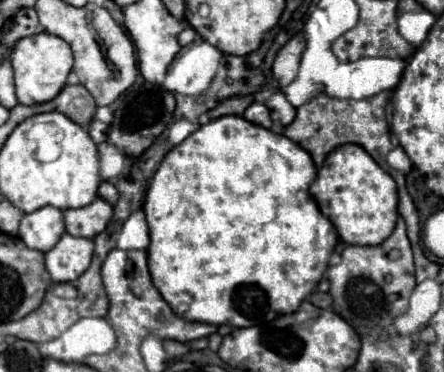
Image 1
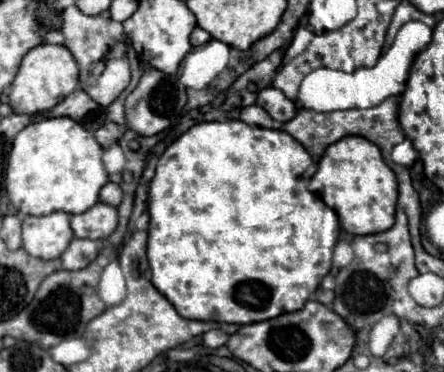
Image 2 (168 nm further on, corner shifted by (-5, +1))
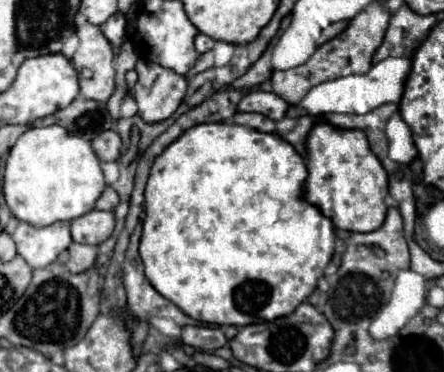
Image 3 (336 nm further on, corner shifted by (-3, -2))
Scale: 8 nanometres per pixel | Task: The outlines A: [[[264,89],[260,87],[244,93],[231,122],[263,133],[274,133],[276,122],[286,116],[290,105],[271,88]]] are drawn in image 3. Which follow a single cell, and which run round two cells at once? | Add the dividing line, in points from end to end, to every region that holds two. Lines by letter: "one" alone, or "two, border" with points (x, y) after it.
A: two, border (237, 112), (258, 112), (276, 121)

